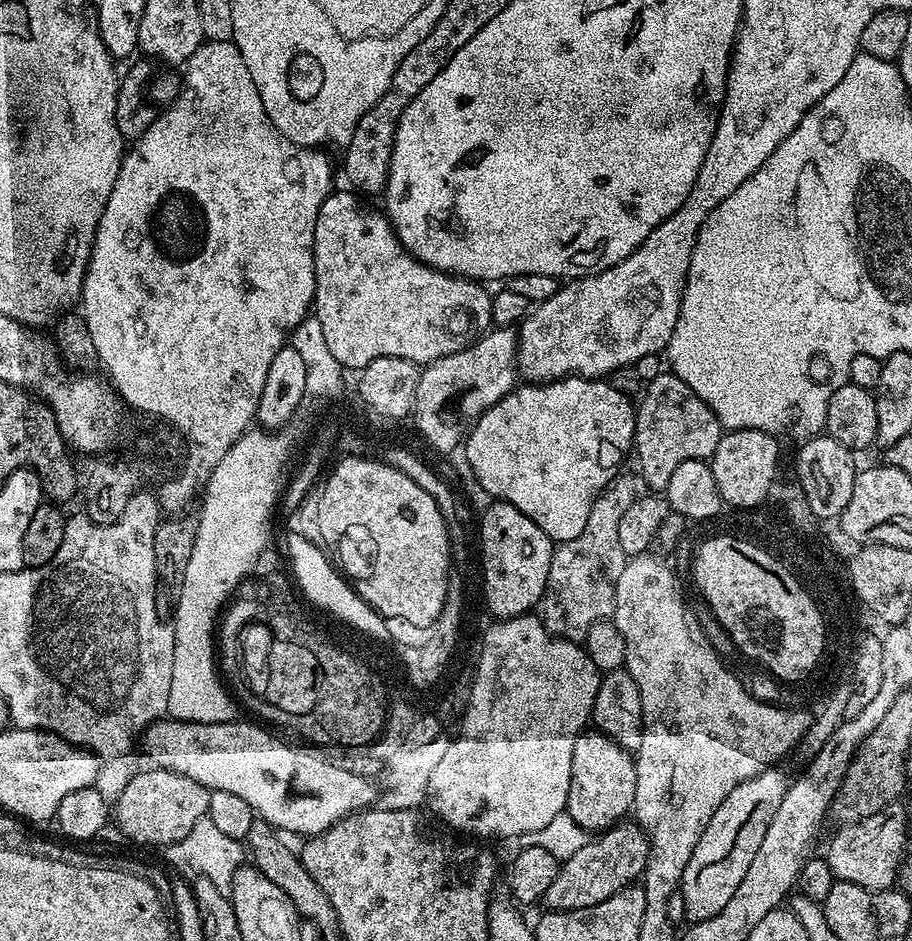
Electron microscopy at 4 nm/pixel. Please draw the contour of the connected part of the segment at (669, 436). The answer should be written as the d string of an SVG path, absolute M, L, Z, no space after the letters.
M671 370L660 371L658 378L647 381L636 408L634 457L640 463L639 479L642 484L644 479L644 484L648 487L645 489L656 494L663 493L668 487L670 477L674 475L674 470L678 470L682 462L711 461L721 435L720 419L714 414L714 410L710 410L710 406L706 406L706 402L702 402L702 398L698 398L698 394L694 394L694 390L690 390L690 386L686 386L686 382L682 382L682 378L678 378Z

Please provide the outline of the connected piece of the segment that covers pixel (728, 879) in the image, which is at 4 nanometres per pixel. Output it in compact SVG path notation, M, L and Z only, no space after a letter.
M776 766L770 767L754 778L734 786L722 806L714 810L714 818L710 818L702 838L698 838L698 846L694 846L694 854L690 854L690 862L686 862L686 870L680 879L678 890L682 894L685 921L700 924L714 918L714 914L718 914L718 910L730 902L730 897L734 895L734 890L738 890L742 878L746 878L746 870L750 870L750 862L754 862L754 854L758 854L758 846L762 846L762 838L766 838L766 826L774 818L778 806L782 806L782 798L790 783L789 777L784 777L778 769Z

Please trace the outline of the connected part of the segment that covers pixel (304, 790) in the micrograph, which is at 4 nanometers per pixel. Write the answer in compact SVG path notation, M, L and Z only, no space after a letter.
M161 718L154 724L148 725L142 733L144 752L152 759L151 763L157 768L164 768L167 772L177 772L186 778L194 778L202 787L213 792L226 790L235 794L237 798L246 798L253 813L259 819L268 823L271 828L281 833L297 832L303 838L319 836L327 828L333 828L339 820L367 809L377 799L378 792L372 789L368 780L363 780L356 772L348 768L339 768L336 762L323 756L316 756L307 748L291 748L283 744L276 736L267 732L267 727L259 723L240 724L195 724L185 720Z

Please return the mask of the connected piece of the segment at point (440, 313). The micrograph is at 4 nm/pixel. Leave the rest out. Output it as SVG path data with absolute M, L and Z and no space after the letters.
M355 191L329 192L326 202L322 202L322 210L318 210L318 222L314 226L314 274L316 275L316 299L314 301L314 316L322 324L323 337L326 338L327 349L334 354L334 357L345 369L356 368L362 370L374 358L389 356L390 358L406 358L417 366L427 366L440 360L444 356L454 354L463 348L469 348L476 343L485 332L489 331L492 324L492 297L489 289L483 283L475 280L465 280L462 276L454 276L446 272L440 272L436 268L429 268L414 256L408 255L401 246L396 233L392 231L392 225L379 211L371 212L368 208L360 208L361 197Z

